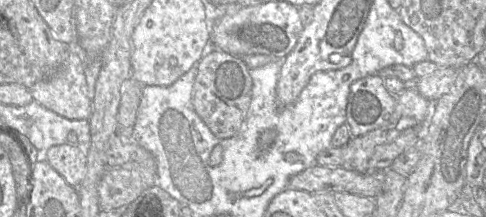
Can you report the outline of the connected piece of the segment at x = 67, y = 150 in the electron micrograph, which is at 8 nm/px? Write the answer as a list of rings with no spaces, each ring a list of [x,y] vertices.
[[[66,143],[50,147],[46,161],[73,187],[77,188],[85,177],[86,151],[76,145]]]

